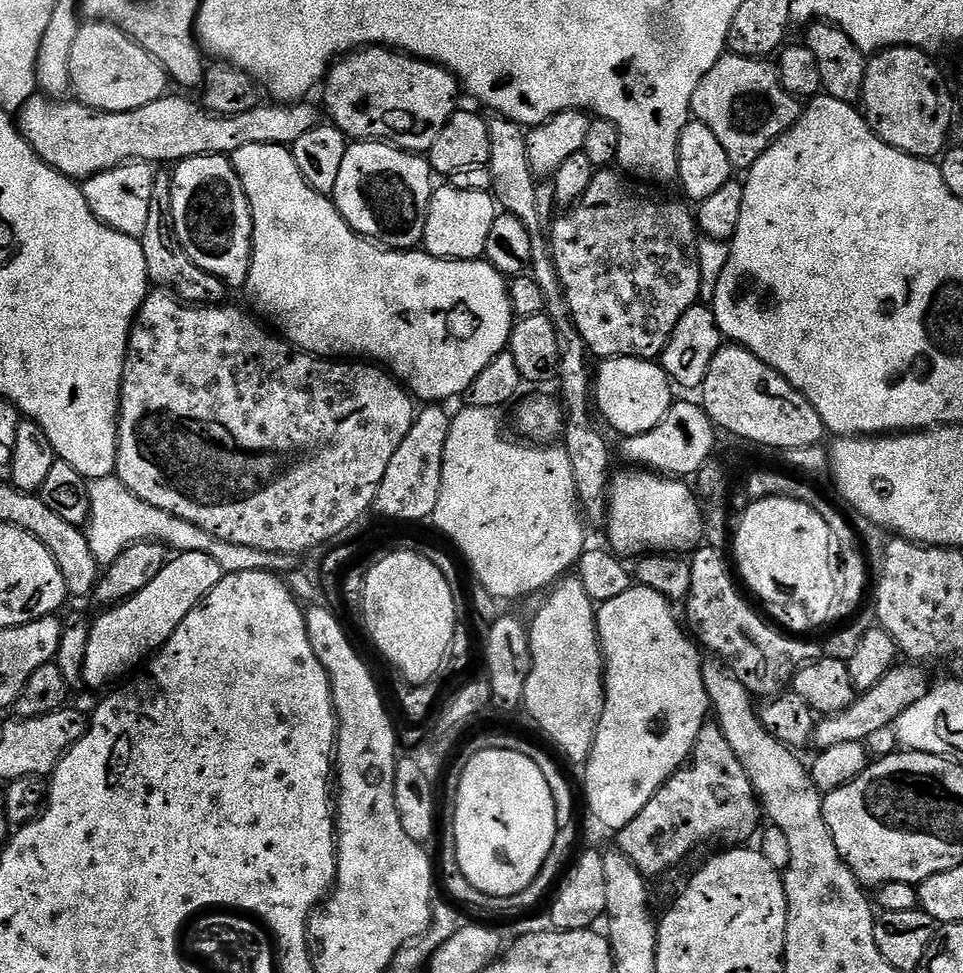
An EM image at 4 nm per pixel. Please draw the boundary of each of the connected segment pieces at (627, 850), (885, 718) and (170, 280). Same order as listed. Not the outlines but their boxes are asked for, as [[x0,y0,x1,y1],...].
[[615,722,762,878],[811,662,929,750],[138,171,230,306]]

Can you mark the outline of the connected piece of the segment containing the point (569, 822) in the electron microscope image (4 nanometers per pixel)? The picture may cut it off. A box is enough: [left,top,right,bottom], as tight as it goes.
[494,732,576,920]

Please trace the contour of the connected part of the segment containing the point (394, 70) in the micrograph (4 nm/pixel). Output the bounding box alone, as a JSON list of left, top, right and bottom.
[328,46,462,154]

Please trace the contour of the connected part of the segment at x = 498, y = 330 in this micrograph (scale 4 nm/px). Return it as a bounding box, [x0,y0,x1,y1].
[230,144,514,402]

